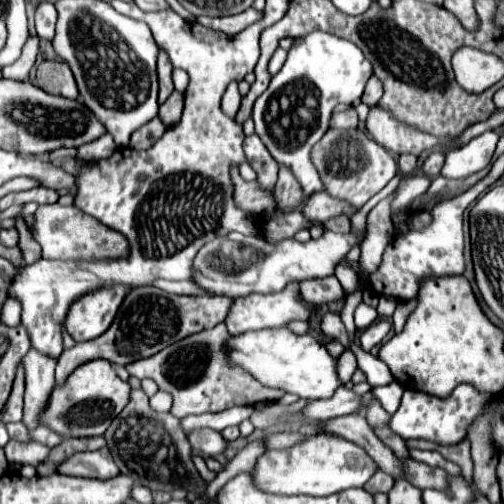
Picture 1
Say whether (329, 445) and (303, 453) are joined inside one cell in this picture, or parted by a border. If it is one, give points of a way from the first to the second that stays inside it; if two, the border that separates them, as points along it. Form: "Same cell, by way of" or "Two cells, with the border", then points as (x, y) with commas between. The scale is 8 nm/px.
Same cell, by way of (316, 453)

